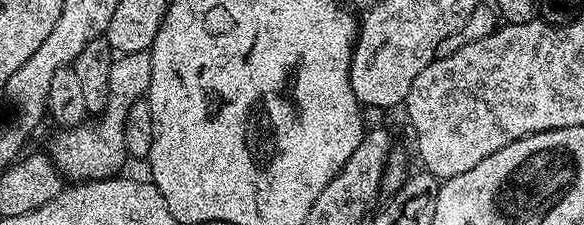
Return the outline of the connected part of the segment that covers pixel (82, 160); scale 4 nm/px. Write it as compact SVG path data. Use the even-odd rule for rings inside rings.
M127 52L119 55L112 66L112 80L108 82L108 102L106 109L97 117L98 125L89 128L89 123L79 122L69 128L63 128L57 134L58 141L48 148L48 155L58 167L59 172L72 178L74 182L108 180L119 175L124 149L124 118L128 110L138 100L143 99L152 78L152 62L149 52Z

